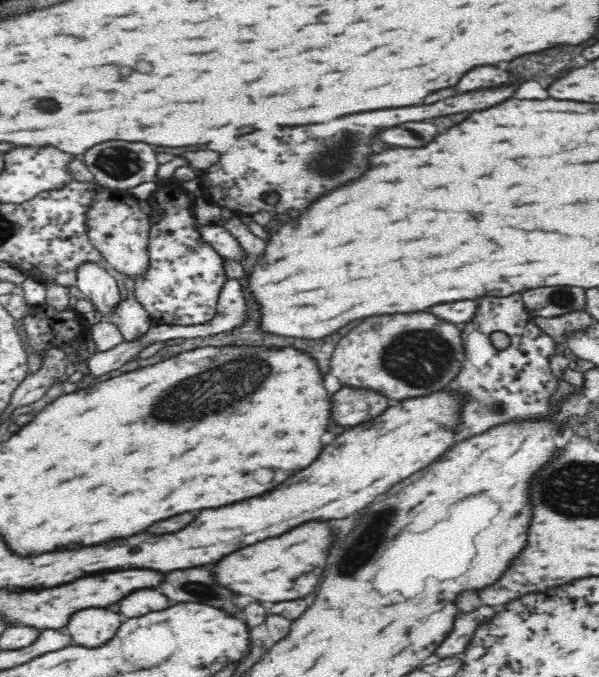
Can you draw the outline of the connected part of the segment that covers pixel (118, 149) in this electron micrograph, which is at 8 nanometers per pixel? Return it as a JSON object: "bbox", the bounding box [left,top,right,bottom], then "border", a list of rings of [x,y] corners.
{"bbox":[84,140,164,190],"border":[[[110,140],[104,144],[98,144],[90,148],[84,154],[84,164],[88,170],[94,174],[94,180],[100,184],[102,190],[132,190],[142,182],[164,182],[158,178],[158,162],[156,162],[156,152],[152,150],[150,144],[142,142],[124,142],[124,140]]]}

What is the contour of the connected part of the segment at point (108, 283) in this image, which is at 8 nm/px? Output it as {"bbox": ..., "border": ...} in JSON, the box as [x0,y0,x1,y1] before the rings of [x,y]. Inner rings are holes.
{"bbox":[76,262,122,318],"border":[[[104,262],[80,264],[76,272],[76,286],[94,304],[96,312],[104,314],[104,318],[122,298],[116,278],[110,274],[110,268]]]}

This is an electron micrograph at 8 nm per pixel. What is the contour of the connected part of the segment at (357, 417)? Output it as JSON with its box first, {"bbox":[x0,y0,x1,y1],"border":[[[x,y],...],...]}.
{"bbox":[330,388,390,430],"border":[[[342,388],[334,392],[330,400],[332,422],[342,430],[368,424],[390,408],[386,398],[382,398],[378,392],[366,392],[364,388]]]}

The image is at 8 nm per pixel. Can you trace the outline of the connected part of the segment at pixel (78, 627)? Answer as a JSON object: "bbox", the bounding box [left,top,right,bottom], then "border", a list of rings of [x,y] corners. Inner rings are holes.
{"bbox":[66,608,128,648],"border":[[[86,608],[82,612],[76,612],[66,628],[70,630],[76,646],[98,648],[112,640],[126,620],[128,618],[124,614],[120,616],[106,608]]]}

